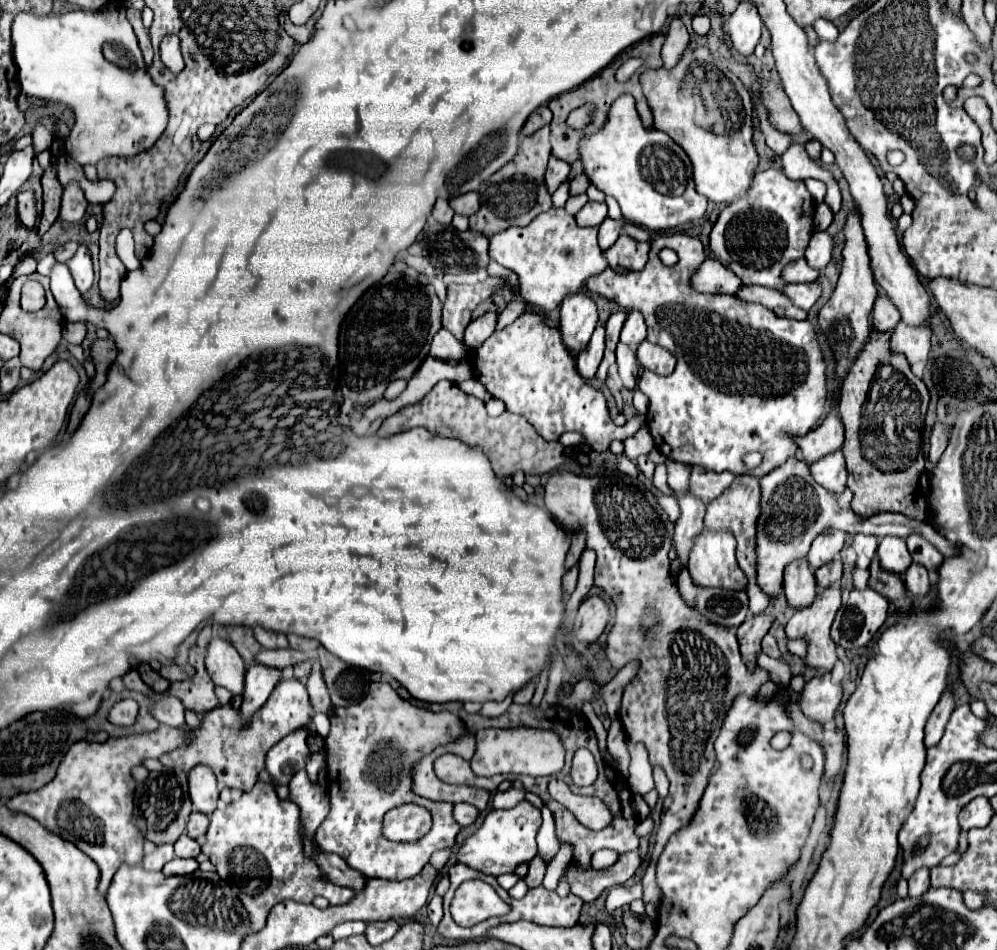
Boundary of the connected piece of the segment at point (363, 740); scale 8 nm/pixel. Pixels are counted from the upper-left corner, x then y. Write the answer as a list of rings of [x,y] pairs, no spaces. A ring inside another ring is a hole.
[[[374,682],[370,694],[356,706],[334,708],[330,714],[330,734],[326,738],[330,812],[314,834],[320,852],[338,854],[368,878],[404,880],[420,874],[432,852],[452,848],[460,830],[452,818],[452,804],[432,802],[410,790],[408,770],[422,754],[448,744],[460,736],[464,724],[452,712],[428,712],[402,700],[386,682]],[[414,802],[432,814],[432,830],[413,843],[388,842],[382,835],[384,812],[392,806]]]

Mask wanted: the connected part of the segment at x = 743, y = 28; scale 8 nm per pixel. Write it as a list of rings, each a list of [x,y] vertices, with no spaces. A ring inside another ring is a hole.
[[[740,2],[736,12],[728,18],[728,34],[734,48],[742,56],[750,56],[762,34],[762,18],[752,2]]]

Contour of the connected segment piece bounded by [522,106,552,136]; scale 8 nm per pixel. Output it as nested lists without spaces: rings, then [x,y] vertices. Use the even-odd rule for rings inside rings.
[[[540,106],[540,108],[534,110],[534,112],[530,114],[530,118],[526,120],[526,124],[524,124],[524,128],[522,128],[522,136],[530,136],[530,134],[534,134],[534,132],[540,130],[542,126],[550,124],[550,120],[552,120],[552,112],[550,112],[550,108],[548,108],[548,106]]]

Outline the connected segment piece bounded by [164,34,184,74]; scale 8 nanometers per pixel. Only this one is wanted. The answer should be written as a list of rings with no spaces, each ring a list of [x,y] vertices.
[[[174,34],[170,36],[170,62],[164,62],[164,66],[166,66],[172,74],[178,74],[178,72],[184,68],[184,60],[182,60],[182,54],[180,54],[178,38],[176,38]]]

